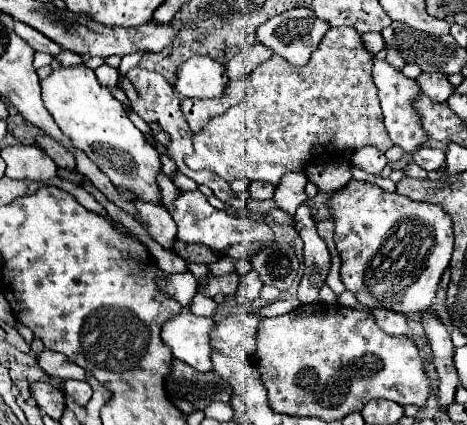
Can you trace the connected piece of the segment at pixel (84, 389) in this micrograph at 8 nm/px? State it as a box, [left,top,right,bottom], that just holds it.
[63,380,91,406]

